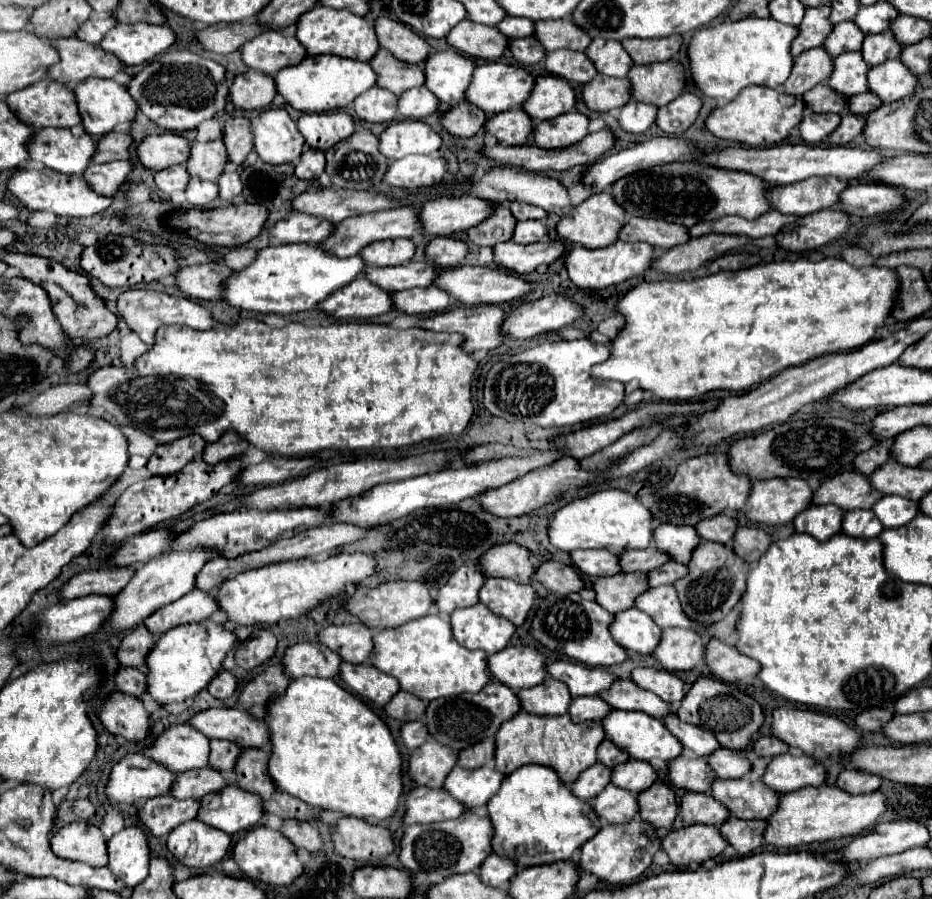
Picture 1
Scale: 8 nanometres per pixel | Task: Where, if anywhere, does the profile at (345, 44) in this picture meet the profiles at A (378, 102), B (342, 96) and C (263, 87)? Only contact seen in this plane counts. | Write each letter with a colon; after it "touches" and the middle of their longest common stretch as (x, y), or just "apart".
A: apart
B: touches (338, 55)
C: apart

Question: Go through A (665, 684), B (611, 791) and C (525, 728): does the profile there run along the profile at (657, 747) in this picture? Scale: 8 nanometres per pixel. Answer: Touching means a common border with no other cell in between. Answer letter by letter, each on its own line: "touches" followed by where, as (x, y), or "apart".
A: apart
B: apart
C: touches (603, 729)

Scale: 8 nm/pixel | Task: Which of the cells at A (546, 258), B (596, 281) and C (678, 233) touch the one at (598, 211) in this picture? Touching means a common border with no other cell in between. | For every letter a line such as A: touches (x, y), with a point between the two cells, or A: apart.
A: touches (563, 240)
B: touches (595, 248)
C: touches (621, 227)

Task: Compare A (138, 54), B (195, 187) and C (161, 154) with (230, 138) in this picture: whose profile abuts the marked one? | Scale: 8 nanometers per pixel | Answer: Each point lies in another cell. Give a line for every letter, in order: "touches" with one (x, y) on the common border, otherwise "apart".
A: apart
B: apart
C: apart

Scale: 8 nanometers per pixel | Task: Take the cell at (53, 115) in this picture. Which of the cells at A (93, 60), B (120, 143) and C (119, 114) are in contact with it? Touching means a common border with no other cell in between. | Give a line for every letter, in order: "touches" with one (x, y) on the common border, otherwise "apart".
A: touches (57, 81)
B: apart
C: touches (76, 104)

